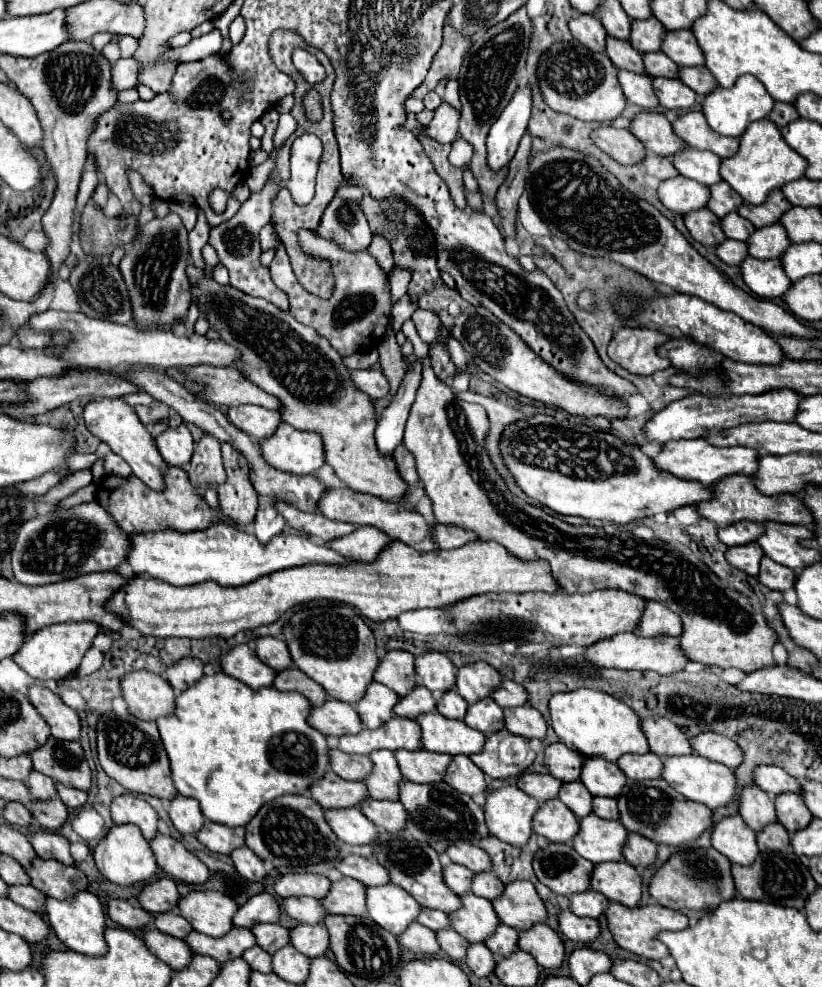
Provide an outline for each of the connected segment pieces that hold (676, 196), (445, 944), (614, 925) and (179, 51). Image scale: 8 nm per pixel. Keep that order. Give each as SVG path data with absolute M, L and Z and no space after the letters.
M676 176L672 180L662 180L658 186L658 198L666 208L678 214L688 214L694 210L702 210L708 206L710 190L708 186L688 180L684 176Z
M452 928L440 930L438 942L440 942L440 948L448 954L448 958L452 958L454 962L464 962L470 942L466 938L462 938L460 934L456 934L456 930L452 930Z
M616 902L610 904L610 908L606 910L606 918L608 918L608 926L614 934L614 940L618 942L618 946L622 946L624 950L638 954L642 958L648 960L662 960L666 956L670 956L668 948L658 940L658 934L664 930L684 930L688 924L688 918L676 910L664 908L660 904L650 904L650 906L640 906L640 908L626 908L620 906Z
M212 30L200 38L194 38L190 44L172 50L170 58L176 58L178 62L192 62L192 60L202 60L210 54L216 54L222 48L222 34L220 30Z

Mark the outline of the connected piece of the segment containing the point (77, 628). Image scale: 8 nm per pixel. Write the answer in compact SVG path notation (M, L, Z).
M72 622L72 626L48 626L48 630L40 630L40 634L34 634L34 638L26 638L22 648L12 658L32 678L60 680L66 678L80 664L82 656L92 648L92 642L100 630L102 628L94 622Z

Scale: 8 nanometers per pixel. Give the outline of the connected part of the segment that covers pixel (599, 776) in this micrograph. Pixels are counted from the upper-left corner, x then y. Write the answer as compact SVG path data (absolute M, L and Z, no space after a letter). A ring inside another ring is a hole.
M586 758L582 770L582 784L586 784L592 796L618 798L626 782L626 774L614 762L608 762L604 758Z

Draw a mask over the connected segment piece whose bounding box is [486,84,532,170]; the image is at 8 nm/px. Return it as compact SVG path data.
M522 84L512 96L510 104L500 114L500 118L490 128L486 142L490 168L500 170L512 160L518 142L528 128L530 112L532 112L532 88L530 84Z

